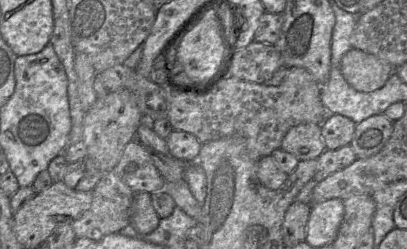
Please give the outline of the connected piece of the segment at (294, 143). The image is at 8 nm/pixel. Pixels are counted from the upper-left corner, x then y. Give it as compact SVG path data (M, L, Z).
M302 123L290 128L281 148L295 155L299 161L317 159L326 149L321 125Z

